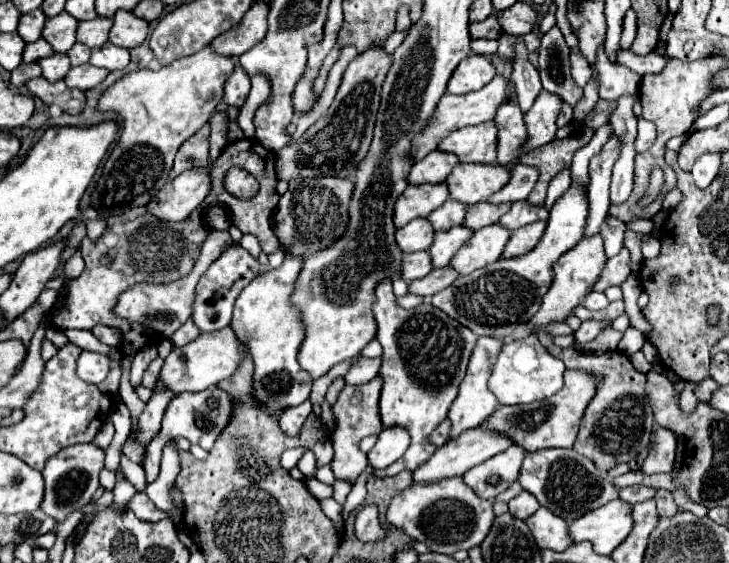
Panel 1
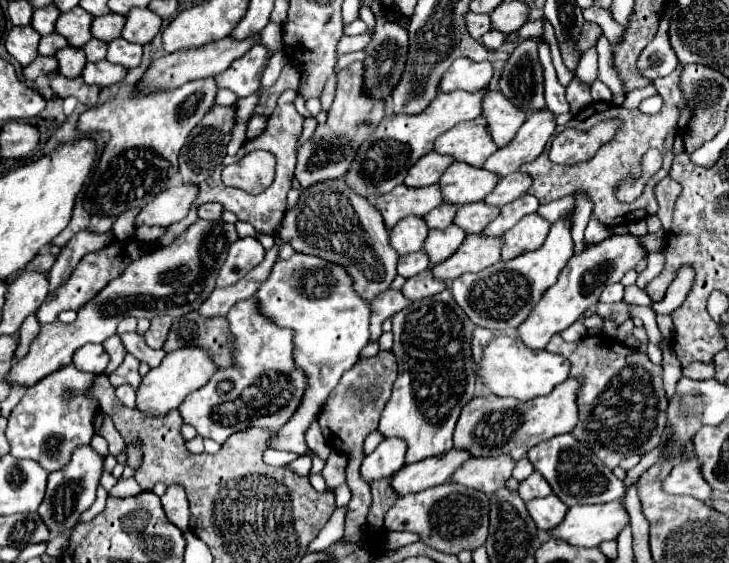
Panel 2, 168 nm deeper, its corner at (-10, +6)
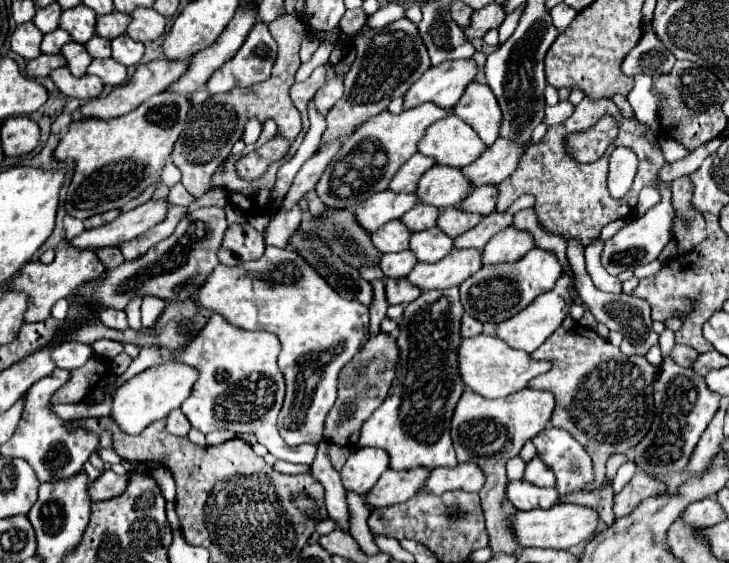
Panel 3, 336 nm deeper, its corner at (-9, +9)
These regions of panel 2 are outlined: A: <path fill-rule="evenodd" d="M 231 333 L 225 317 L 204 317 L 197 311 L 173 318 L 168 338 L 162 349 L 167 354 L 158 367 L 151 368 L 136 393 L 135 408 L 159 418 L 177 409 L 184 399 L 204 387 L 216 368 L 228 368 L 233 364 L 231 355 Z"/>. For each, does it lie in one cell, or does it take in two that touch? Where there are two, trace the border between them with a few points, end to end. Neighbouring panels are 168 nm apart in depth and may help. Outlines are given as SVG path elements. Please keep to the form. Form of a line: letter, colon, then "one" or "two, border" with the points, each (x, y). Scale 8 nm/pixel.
A: two, border (167, 354), (181, 346), (199, 346), (205, 350), (217, 367)

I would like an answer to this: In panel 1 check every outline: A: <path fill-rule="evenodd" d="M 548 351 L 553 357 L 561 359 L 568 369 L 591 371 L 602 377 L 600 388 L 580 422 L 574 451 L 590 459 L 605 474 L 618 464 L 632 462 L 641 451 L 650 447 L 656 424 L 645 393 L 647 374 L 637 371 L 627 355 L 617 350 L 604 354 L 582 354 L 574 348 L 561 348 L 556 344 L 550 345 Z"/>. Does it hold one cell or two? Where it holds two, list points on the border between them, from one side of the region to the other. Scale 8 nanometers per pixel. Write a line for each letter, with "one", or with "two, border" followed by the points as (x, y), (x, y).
A: one

